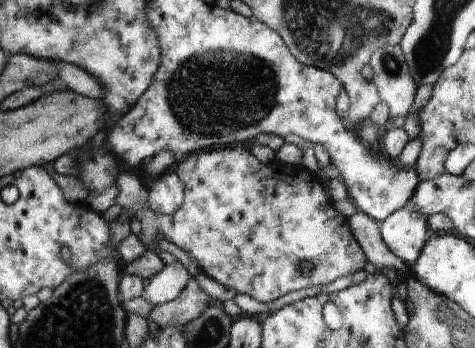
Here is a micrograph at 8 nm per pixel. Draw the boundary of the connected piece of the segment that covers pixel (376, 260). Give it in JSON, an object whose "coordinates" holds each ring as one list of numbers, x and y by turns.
{"coordinates":[[357,210,353,216,349,217,349,226,365,253,367,262,375,264,379,269,385,267,399,270,404,280,407,278,410,268,383,242,379,222]]}

